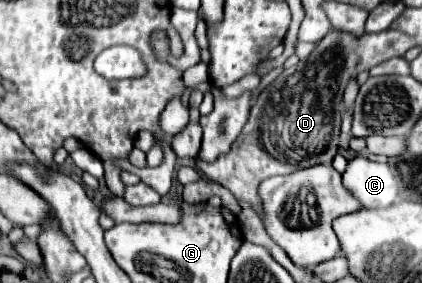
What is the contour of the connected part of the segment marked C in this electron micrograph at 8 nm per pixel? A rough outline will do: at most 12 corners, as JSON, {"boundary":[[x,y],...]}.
{"boundary":[[360,155],[342,183],[364,209],[402,201],[390,167]]}

